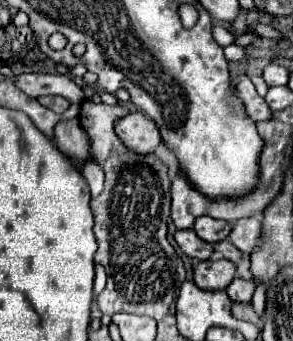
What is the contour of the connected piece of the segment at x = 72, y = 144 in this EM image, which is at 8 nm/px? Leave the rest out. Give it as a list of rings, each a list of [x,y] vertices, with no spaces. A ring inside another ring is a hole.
[[[77,118],[57,122],[57,126],[55,126],[55,144],[63,154],[73,156],[79,162],[85,162],[85,160],[91,158],[89,156],[89,138],[83,132]]]

